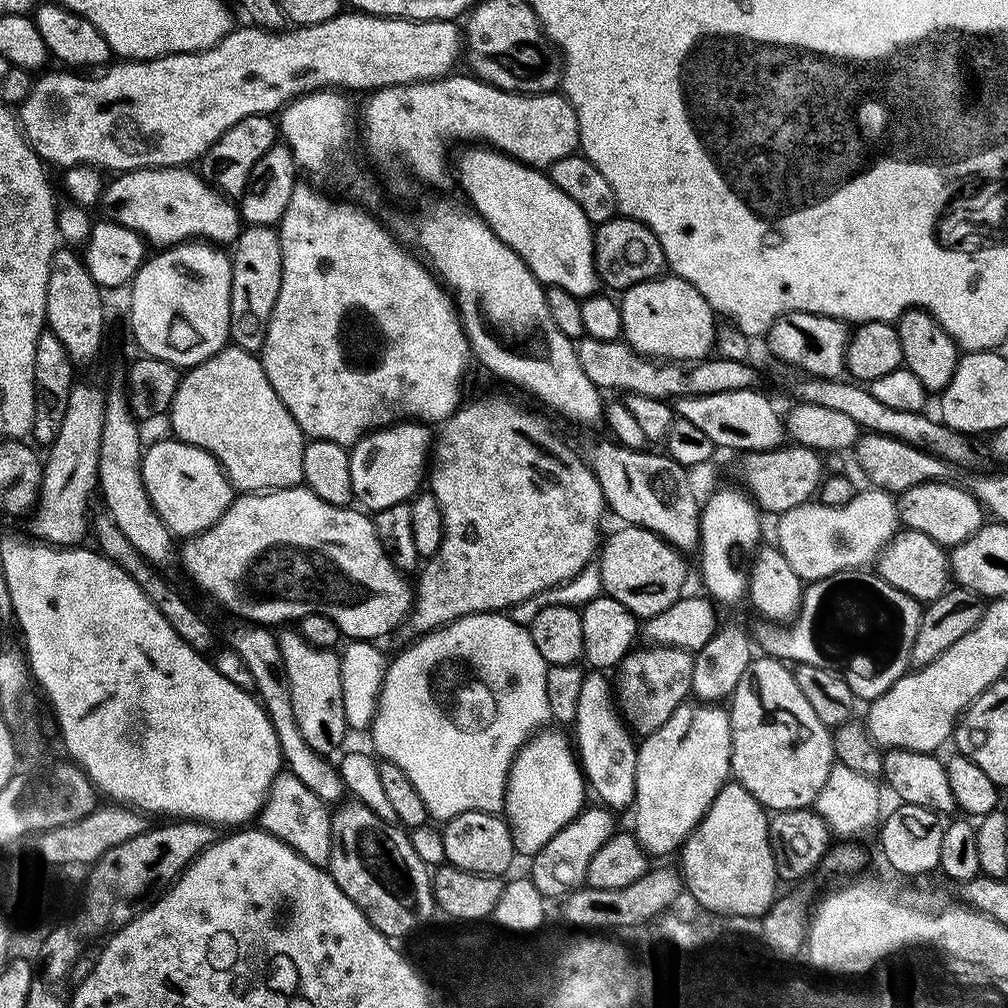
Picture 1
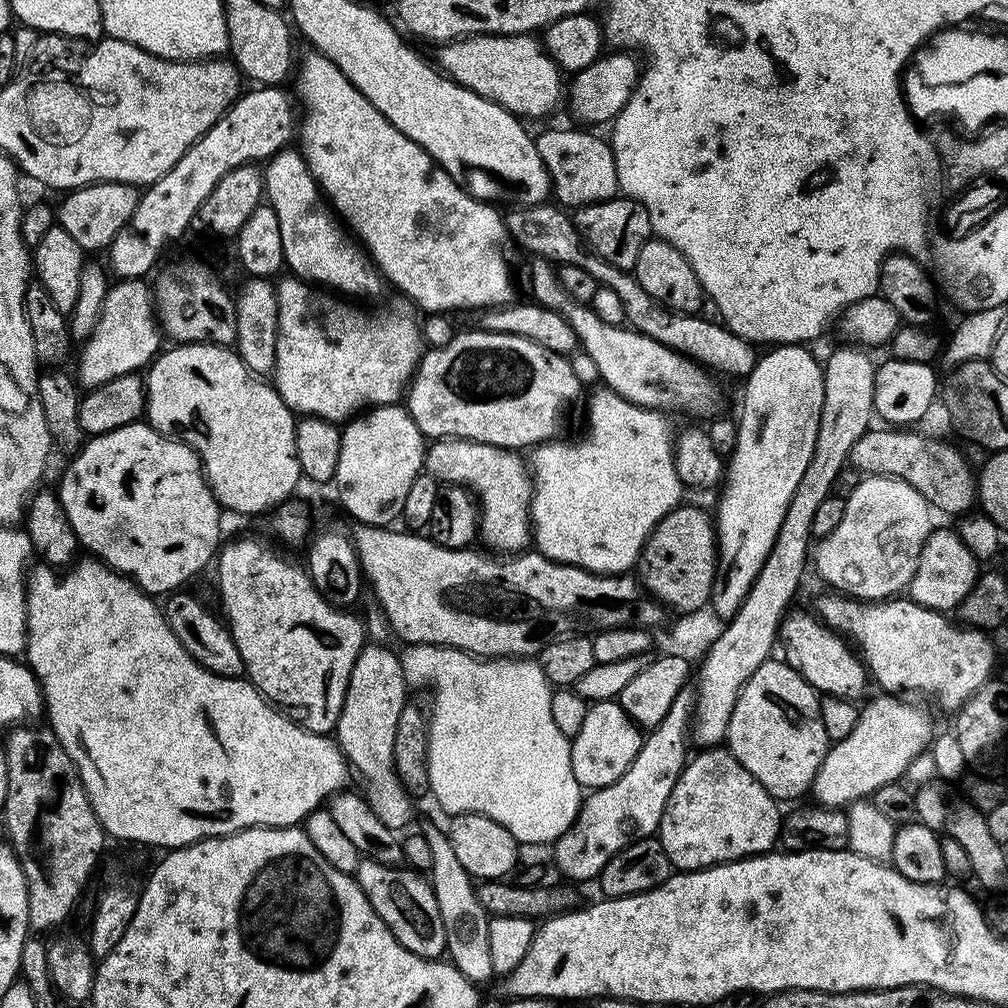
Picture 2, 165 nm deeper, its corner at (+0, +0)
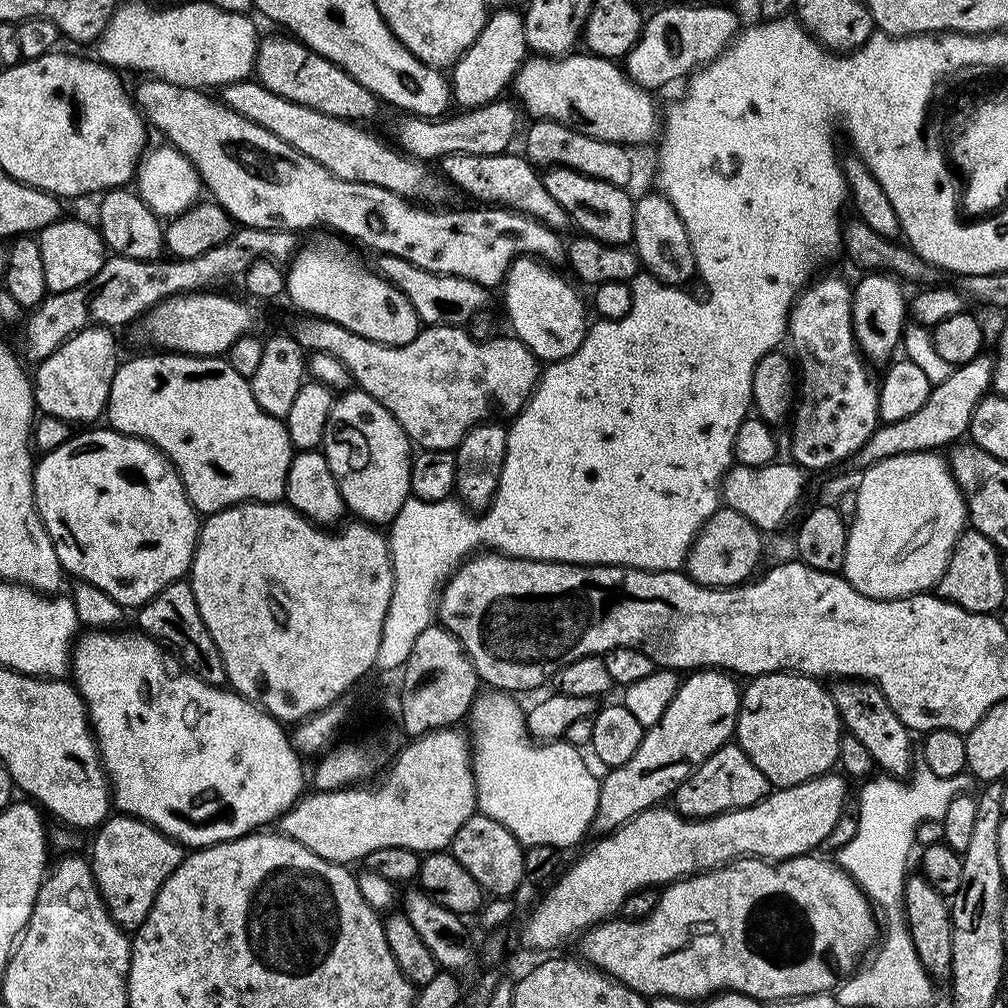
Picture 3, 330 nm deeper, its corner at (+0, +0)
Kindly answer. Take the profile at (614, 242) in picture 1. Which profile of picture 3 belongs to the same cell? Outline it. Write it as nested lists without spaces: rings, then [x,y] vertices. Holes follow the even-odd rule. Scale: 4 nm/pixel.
[[[549,168],[542,177],[546,190],[562,206],[569,221],[580,227],[583,235],[593,236],[607,244],[632,244],[636,200],[628,188],[619,188],[610,182],[602,182],[602,178],[590,178],[590,174],[569,168]]]

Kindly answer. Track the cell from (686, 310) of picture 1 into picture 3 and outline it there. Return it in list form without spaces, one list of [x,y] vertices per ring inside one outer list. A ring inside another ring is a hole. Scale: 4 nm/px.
[[[652,190],[649,196],[639,197],[636,200],[632,244],[641,265],[653,280],[661,280],[669,286],[684,286],[691,276],[697,275],[694,250],[690,246],[686,226],[674,206],[665,196],[661,196],[659,191]]]

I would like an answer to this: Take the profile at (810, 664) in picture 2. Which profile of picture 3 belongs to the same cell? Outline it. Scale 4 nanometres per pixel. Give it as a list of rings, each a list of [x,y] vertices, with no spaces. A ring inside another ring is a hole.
[[[844,678],[837,681],[835,687],[831,687],[832,700],[835,703],[835,708],[839,712],[840,721],[847,733],[854,735],[860,743],[868,749],[875,765],[887,775],[892,775],[897,778],[905,777],[913,767],[912,752],[914,756],[914,744],[912,748],[911,731],[902,723],[901,719],[894,714],[893,708],[886,702],[885,696],[882,694],[879,687],[871,681],[863,681],[859,678]]]

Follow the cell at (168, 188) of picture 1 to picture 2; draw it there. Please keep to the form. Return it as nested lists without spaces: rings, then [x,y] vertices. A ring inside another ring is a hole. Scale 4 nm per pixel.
[[[106,182],[105,184],[87,184],[85,188],[77,188],[75,190],[69,191],[67,193],[68,196],[64,200],[64,205],[59,206],[58,208],[58,224],[59,227],[64,228],[66,230],[66,234],[70,234],[70,238],[74,238],[74,242],[78,242],[78,246],[84,249],[85,253],[92,254],[92,252],[96,252],[99,248],[107,249],[109,245],[111,245],[114,237],[117,236],[119,232],[128,225],[128,219],[132,217],[134,214],[134,210],[136,209],[136,203],[140,201],[141,193],[138,191],[137,185],[135,184],[123,184],[122,182]]]

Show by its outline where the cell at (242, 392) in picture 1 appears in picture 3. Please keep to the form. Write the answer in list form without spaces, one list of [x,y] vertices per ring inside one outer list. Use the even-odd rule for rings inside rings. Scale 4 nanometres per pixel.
[[[163,354],[164,356],[136,356],[133,360],[126,359],[119,365],[113,380],[116,388],[110,386],[108,404],[106,409],[107,423],[116,431],[127,436],[137,436],[138,439],[153,444],[159,452],[171,460],[180,475],[182,486],[190,498],[190,502],[196,507],[197,513],[211,514],[221,512],[223,508],[232,508],[235,504],[249,502],[276,502],[284,496],[284,488],[287,482],[287,470],[294,455],[294,449],[290,442],[290,434],[286,430],[283,420],[274,418],[254,402],[254,394],[248,385],[249,377],[238,374],[234,366],[228,364],[227,359],[218,356],[190,356],[187,354]]]

